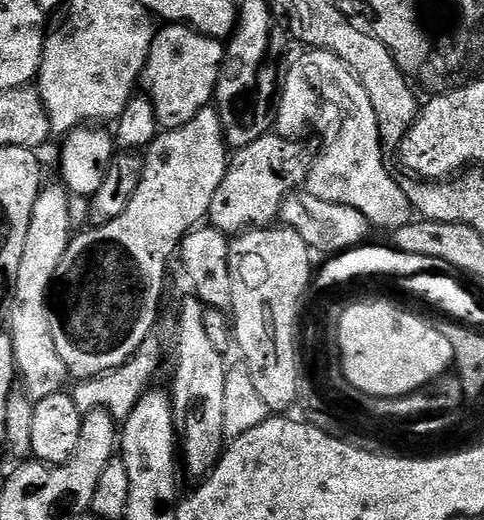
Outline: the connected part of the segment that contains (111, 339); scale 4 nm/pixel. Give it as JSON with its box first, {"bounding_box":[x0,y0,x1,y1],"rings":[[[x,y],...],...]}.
{"bounding_box":[49,106,229,380],"rings":[[[214,106],[201,109],[201,113],[197,113],[197,117],[193,117],[193,121],[189,121],[172,131],[160,130],[155,140],[145,148],[141,183],[137,185],[137,193],[133,193],[133,201],[129,201],[125,213],[121,213],[121,217],[116,217],[114,221],[109,221],[100,227],[92,226],[90,229],[80,230],[72,238],[71,243],[65,249],[65,257],[61,257],[61,265],[57,265],[57,273],[55,279],[51,282],[49,296],[51,308],[49,325],[53,329],[53,342],[56,343],[57,353],[61,357],[61,361],[65,361],[68,376],[72,380],[96,379],[98,375],[104,375],[121,365],[125,365],[137,353],[137,349],[141,349],[145,340],[152,338],[154,331],[151,330],[154,329],[155,322],[159,319],[159,306],[163,303],[163,282],[167,279],[167,262],[173,259],[173,256],[178,252],[180,241],[207,219],[209,205],[213,202],[213,193],[217,193],[217,185],[221,185],[221,181],[225,177],[228,162],[229,148],[226,139],[223,137],[223,126],[218,111],[215,110]]]}

